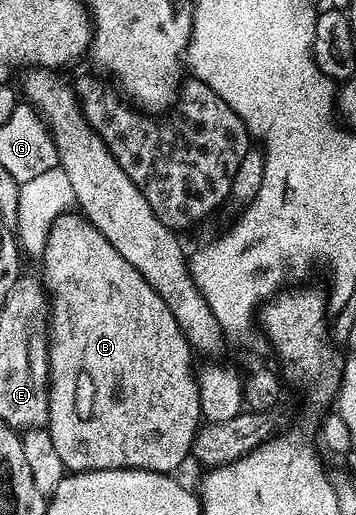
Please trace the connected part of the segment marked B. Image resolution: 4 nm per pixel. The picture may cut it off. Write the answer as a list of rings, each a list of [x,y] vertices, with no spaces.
[[[65,214],[65,215],[62,215],[62,216],[60,216],[60,217],[58,217],[58,218],[57,218],[57,219],[56,219],[56,220],[55,220],[55,221],[54,221],[54,222],[53,222],[53,223],[52,223],[52,229],[50,229],[50,231],[48,231],[48,241],[47,241],[47,242],[46,242],[46,246],[45,246],[45,247],[44,247],[44,255],[43,255],[43,257],[42,257],[42,263],[44,263],[44,272],[43,272],[43,271],[42,271],[42,283],[43,283],[43,285],[44,285],[44,287],[45,287],[45,289],[46,289],[46,291],[47,291],[47,293],[48,293],[48,298],[49,298],[49,301],[50,301],[50,315],[49,315],[49,317],[48,317],[48,326],[47,326],[47,329],[46,329],[46,331],[47,331],[47,333],[48,333],[48,423],[47,423],[47,425],[46,425],[46,431],[48,431],[48,433],[49,433],[49,434],[50,434],[50,438],[51,438],[51,439],[52,439],[52,441],[53,441],[53,442],[54,442],[54,450],[58,450],[58,458],[62,458],[62,462],[63,462],[63,463],[64,463],[64,467],[65,467],[65,469],[67,469],[67,471],[68,471],[68,472],[69,472],[69,473],[74,473],[74,472],[93,472],[93,471],[94,471],[94,470],[118,470],[118,469],[119,469],[119,468],[137,468],[137,469],[138,469],[138,470],[146,470],[146,471],[147,471],[147,472],[159,472],[159,473],[161,473],[161,474],[172,474],[172,473],[175,473],[175,472],[172,472],[172,471],[174,471],[174,470],[175,470],[175,468],[176,468],[176,467],[178,467],[178,466],[179,466],[179,464],[180,464],[180,463],[182,463],[182,462],[183,462],[183,460],[184,460],[184,459],[186,459],[186,458],[187,458],[187,459],[189,459],[189,456],[190,456],[190,453],[191,453],[191,450],[192,450],[192,443],[193,443],[193,442],[194,442],[194,438],[195,438],[195,437],[196,437],[196,434],[197,434],[197,432],[199,432],[199,431],[200,431],[200,429],[201,429],[201,427],[202,427],[202,417],[201,417],[201,414],[200,414],[200,381],[199,381],[199,379],[198,379],[198,372],[197,372],[197,369],[196,369],[196,368],[195,368],[195,367],[194,367],[194,368],[193,368],[193,369],[192,369],[192,356],[193,356],[193,357],[194,357],[194,349],[192,349],[192,347],[191,347],[191,346],[189,346],[189,345],[188,345],[188,339],[186,339],[186,337],[184,337],[184,336],[183,336],[183,334],[181,334],[181,333],[180,333],[180,327],[179,327],[179,326],[178,326],[178,322],[177,322],[177,321],[176,321],[176,319],[175,319],[175,318],[174,318],[174,314],[170,314],[170,306],[166,306],[166,302],[162,302],[162,298],[161,298],[161,297],[160,297],[160,296],[159,296],[159,295],[158,295],[158,294],[157,294],[157,293],[156,293],[156,291],[155,291],[155,290],[153,290],[153,288],[152,288],[152,287],[151,287],[151,286],[150,286],[150,282],[146,282],[146,278],[142,278],[142,274],[141,274],[141,273],[140,273],[140,272],[139,272],[139,271],[138,271],[138,270],[134,270],[134,266],[133,266],[133,265],[132,265],[132,264],[131,264],[131,263],[130,263],[130,262],[126,262],[126,258],[122,258],[122,254],[118,254],[118,250],[117,250],[117,249],[116,249],[116,248],[115,248],[115,247],[114,247],[114,246],[110,246],[110,242],[109,242],[109,241],[108,241],[108,239],[107,239],[107,238],[105,238],[105,237],[104,237],[104,236],[103,236],[103,235],[102,235],[102,234],[101,234],[101,233],[100,233],[100,232],[99,232],[99,230],[98,230],[98,229],[97,229],[97,228],[95,228],[95,227],[94,227],[94,226],[93,226],[93,225],[92,225],[92,223],[90,223],[90,222],[89,222],[89,220],[86,220],[86,219],[84,219],[84,217],[83,217],[83,216],[82,216],[82,215],[80,215],[80,214],[75,214],[75,216],[72,216],[72,215],[73,215],[73,214]]]

